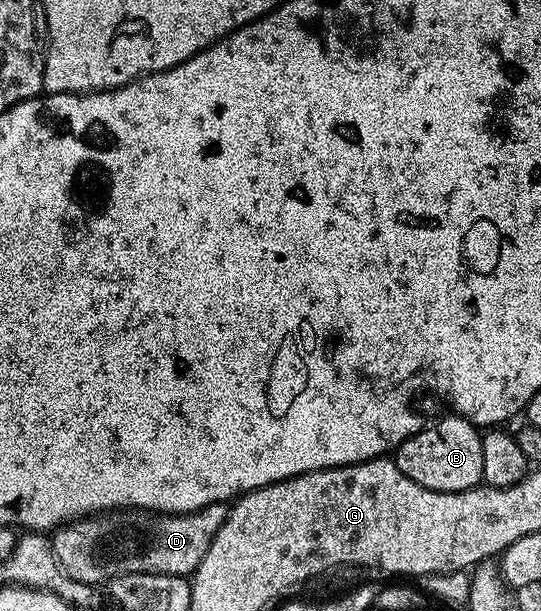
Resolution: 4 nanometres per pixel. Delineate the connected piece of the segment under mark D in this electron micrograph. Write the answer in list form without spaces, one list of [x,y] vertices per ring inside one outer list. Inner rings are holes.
[[[228,503],[206,505],[187,515],[165,515],[150,511],[121,509],[73,519],[51,532],[52,549],[65,575],[93,585],[134,573],[191,576],[198,569],[210,541],[228,519]]]

